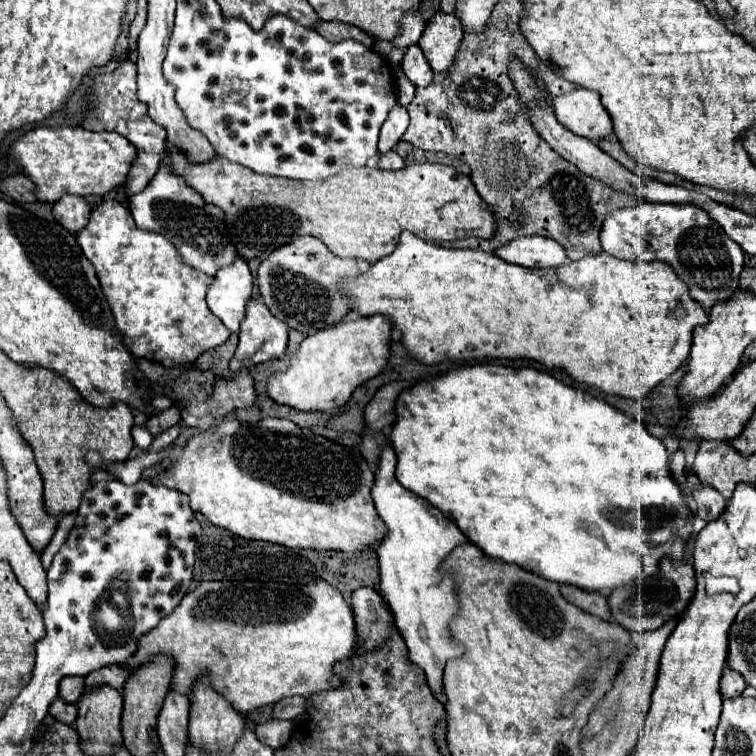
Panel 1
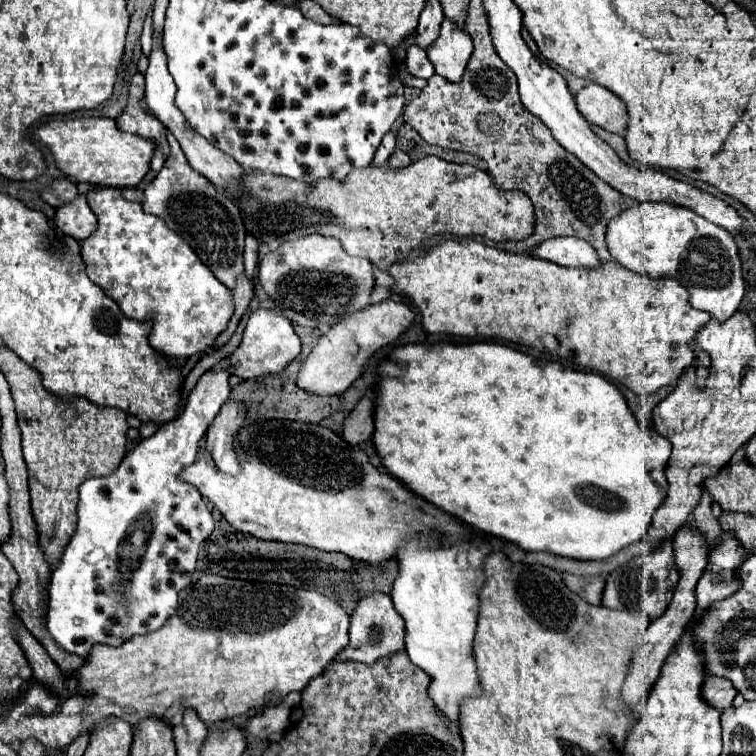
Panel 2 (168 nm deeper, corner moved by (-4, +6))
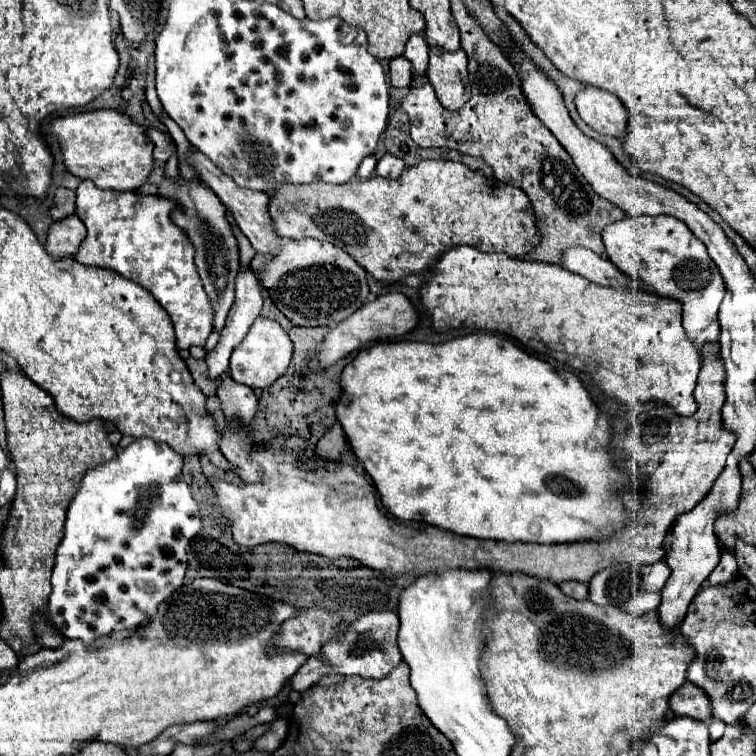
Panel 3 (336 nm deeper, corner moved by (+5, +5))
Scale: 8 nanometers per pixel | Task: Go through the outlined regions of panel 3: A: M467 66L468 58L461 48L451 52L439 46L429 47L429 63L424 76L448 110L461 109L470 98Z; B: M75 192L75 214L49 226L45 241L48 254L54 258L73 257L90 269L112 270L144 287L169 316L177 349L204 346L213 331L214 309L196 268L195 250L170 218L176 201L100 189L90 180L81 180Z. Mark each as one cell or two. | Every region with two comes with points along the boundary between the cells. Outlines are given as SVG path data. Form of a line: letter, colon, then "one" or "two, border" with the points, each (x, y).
A: one
B: two, border (75, 213), (83, 223), (86, 233), (74, 257)

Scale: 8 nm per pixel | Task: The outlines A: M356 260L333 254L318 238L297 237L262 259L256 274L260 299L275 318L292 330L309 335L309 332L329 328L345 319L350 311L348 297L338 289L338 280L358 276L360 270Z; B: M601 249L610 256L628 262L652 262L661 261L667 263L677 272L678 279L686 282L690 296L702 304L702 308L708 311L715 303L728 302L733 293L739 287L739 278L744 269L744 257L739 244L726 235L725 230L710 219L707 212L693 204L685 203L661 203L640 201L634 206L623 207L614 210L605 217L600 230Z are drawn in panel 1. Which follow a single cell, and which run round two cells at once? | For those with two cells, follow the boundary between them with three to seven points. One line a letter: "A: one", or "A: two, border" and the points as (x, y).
A: one
B: one

